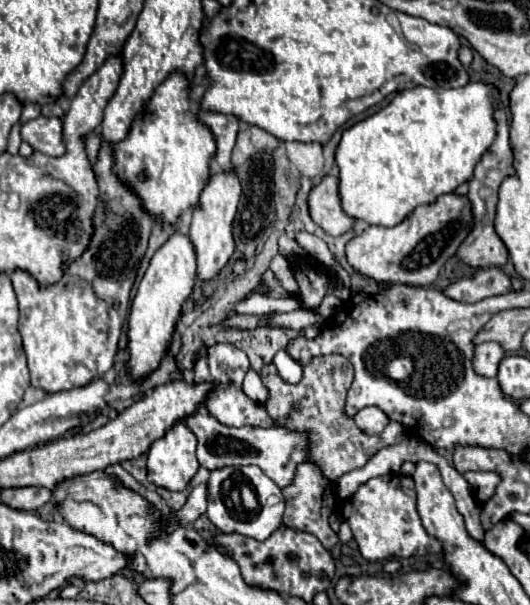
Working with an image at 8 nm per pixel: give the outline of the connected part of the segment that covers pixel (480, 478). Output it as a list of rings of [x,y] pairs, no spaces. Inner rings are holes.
[[[465,472],[463,478],[467,478],[477,504],[485,504],[499,484],[499,476],[495,472]]]

